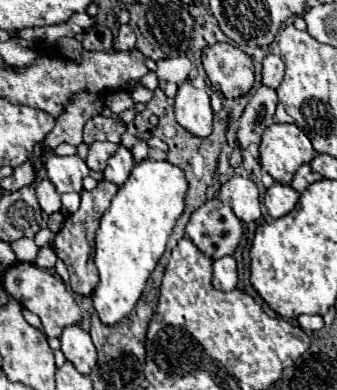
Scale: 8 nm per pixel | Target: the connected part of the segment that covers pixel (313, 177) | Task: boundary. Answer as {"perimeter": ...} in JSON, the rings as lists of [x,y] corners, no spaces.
{"perimeter":[[[303,164],[303,166],[295,172],[295,178],[293,178],[291,186],[293,186],[297,192],[303,192],[309,184],[313,184],[313,182],[317,182],[317,180],[321,180],[321,176],[319,176],[317,172],[313,172],[311,166]]]}

